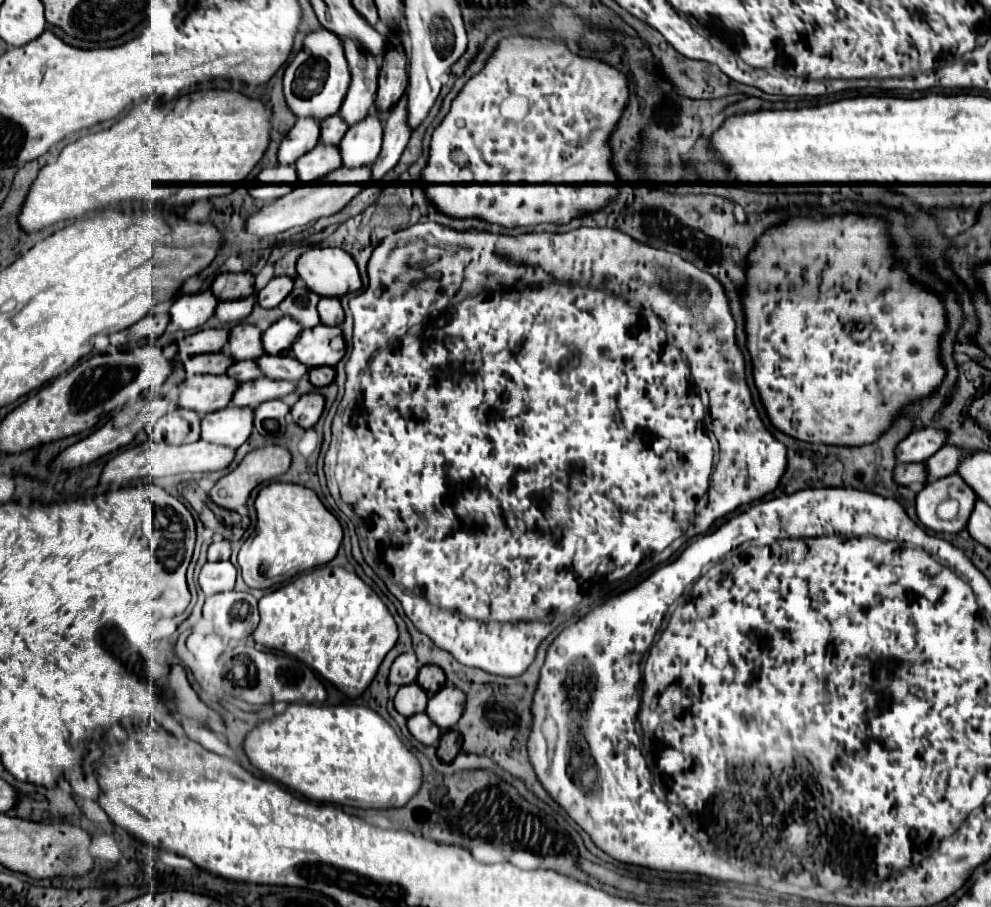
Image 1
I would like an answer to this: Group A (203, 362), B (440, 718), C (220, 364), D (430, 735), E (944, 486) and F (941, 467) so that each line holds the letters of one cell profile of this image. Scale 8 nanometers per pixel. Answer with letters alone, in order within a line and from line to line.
A C
B
D
E
F

